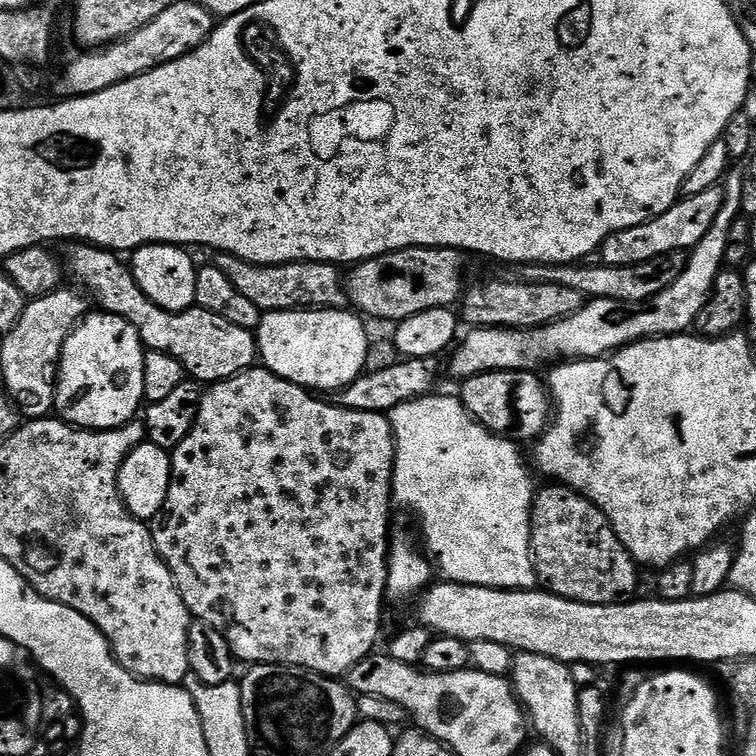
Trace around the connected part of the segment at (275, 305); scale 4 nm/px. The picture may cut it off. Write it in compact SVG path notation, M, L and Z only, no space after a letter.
M220 254L215 257L214 263L244 297L250 298L250 302L260 308L261 313L338 308L346 296L341 269L327 262L310 260L295 264L251 264L237 256Z

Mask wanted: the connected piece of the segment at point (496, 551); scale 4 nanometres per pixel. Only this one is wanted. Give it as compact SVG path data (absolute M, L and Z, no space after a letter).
M436 395L402 402L402 406L390 413L392 433L396 439L392 475L395 503L420 515L420 524L424 527L423 547L430 553L439 575L440 572L444 575L441 577L458 584L481 584L487 588L535 589L538 573L532 555L533 473L529 461L527 464L520 453L521 445L483 428L468 413L459 395Z

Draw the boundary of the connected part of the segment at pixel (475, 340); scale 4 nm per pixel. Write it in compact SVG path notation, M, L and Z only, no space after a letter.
M729 171L722 184L724 201L722 210L718 210L718 218L714 218L710 230L706 230L700 243L691 249L688 265L682 274L678 274L678 278L674 278L674 283L666 286L662 294L654 294L654 298L646 298L642 302L618 302L610 298L588 300L578 314L553 324L543 324L541 328L473 327L472 333L465 340L463 337L451 353L453 378L456 382L463 382L475 380L483 372L523 372L539 369L539 364L599 360L640 340L687 333L695 325L698 314L702 314L702 306L706 306L714 290L714 282L725 267L724 255L728 249L730 226L734 226L744 204L744 184L746 176L743 171Z

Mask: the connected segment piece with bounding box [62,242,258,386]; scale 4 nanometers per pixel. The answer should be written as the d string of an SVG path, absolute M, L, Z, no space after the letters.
M72 242L67 245L62 256L62 264L69 277L73 276L80 284L92 291L103 311L121 316L136 328L145 349L165 352L170 358L178 358L189 377L195 378L201 385L211 386L219 380L225 380L245 372L258 360L258 349L253 329L234 326L210 310L190 307L184 312L171 312L159 308L138 286L131 267L124 264L119 255L106 248L97 248L94 244Z

